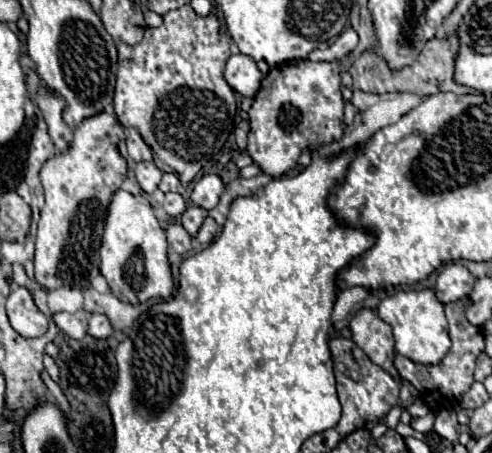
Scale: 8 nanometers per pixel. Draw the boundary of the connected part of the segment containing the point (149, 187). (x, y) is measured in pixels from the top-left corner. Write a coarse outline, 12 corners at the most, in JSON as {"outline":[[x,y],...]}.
{"outline":[[143,161],[135,177],[145,193],[157,189],[163,173],[155,163]]}

